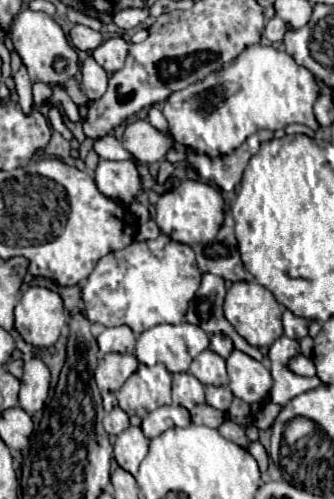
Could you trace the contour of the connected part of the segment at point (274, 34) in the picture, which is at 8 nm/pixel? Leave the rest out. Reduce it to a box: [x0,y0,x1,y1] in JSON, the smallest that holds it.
[264,16,286,42]

